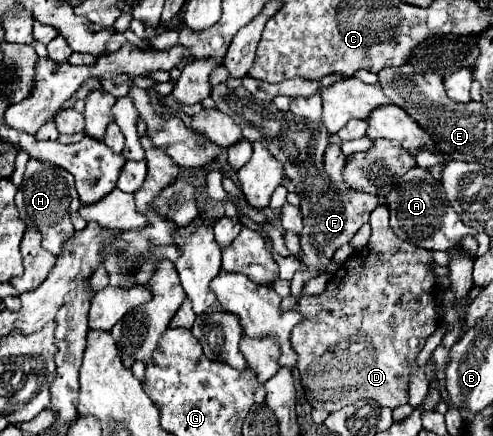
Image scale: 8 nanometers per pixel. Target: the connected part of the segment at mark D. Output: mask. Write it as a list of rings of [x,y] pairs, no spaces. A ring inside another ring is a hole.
[[[382,205],[372,211],[370,225],[370,241],[336,269],[324,293],[316,297],[302,297],[298,304],[298,311],[304,313],[304,321],[300,321],[300,325],[292,331],[292,347],[298,353],[298,371],[310,405],[326,409],[328,413],[360,399],[372,399],[388,409],[406,405],[408,377],[418,367],[416,357],[426,339],[442,323],[440,313],[436,313],[436,297],[432,297],[432,293],[440,289],[434,281],[436,275],[430,269],[430,263],[434,261],[432,253],[396,237],[388,225],[388,209]],[[320,313],[330,313],[332,321],[322,323]],[[348,317],[358,317],[358,321],[350,323]]]

